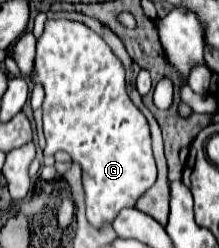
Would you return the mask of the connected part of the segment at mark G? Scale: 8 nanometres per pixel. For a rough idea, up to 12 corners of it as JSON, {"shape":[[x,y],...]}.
{"shape":[[47,20],[45,156],[81,164],[87,220],[157,178],[125,68],[81,22]]}

